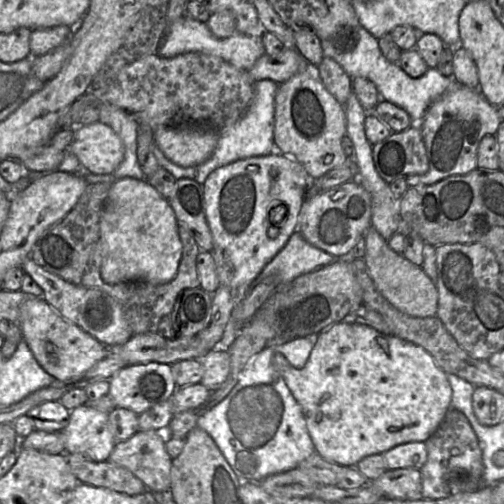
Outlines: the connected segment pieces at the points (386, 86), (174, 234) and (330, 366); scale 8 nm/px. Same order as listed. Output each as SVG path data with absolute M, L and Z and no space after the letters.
M363 27L358 29L359 40L356 47L349 52L339 50L331 41L321 40L324 56L333 58L341 65L344 71L353 79L363 77L372 81L381 97L381 100L391 102L404 109L410 116L413 124L421 121L429 106L453 85L459 86L453 76L445 77L436 68L428 70L419 78L409 77L399 66L391 63L381 53L378 40Z
M124 178L113 183L100 215L99 250L102 256L101 278L107 284L146 282L160 285L170 282L177 274L183 245L169 202L146 180Z
M343 321L323 330L314 337L313 349L301 369L293 367L281 353L273 355L271 363L301 406L316 453L345 467L355 467L362 458L401 444L425 442L451 408L447 373L424 348L364 324Z

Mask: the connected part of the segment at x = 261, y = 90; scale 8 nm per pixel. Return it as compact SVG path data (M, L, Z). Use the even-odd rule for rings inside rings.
M264 79L255 82L254 85L254 98L250 107L244 116L235 123L229 130L219 133L218 144L210 157L206 162L201 165L193 167L180 167L170 160L168 160L162 151L155 145L153 148L153 154L159 165L164 166L165 170L173 174L179 179L189 179L197 182L199 185L204 185L208 176L216 169L233 163L238 160L267 156L274 152L274 99L279 84L276 82Z

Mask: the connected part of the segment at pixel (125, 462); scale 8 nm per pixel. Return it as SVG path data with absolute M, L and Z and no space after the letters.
M155 430L138 431L129 439L117 442L108 461L125 467L154 493L170 493L172 459L166 451L165 434Z

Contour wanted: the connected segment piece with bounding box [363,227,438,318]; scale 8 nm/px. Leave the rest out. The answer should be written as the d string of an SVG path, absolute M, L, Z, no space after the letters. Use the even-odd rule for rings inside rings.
M370 227L365 234L364 261L370 277L378 291L399 311L419 318L435 317L438 309L438 291L435 283L426 275L421 266L394 252L387 241Z

